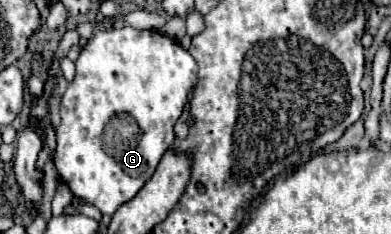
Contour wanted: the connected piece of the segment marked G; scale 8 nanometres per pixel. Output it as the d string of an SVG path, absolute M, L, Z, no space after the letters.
M100 28L92 38L90 42L82 48L78 60L76 60L76 76L74 80L68 84L64 96L62 96L62 102L60 102L60 116L62 116L62 122L60 122L60 128L56 132L56 138L58 138L58 146L56 146L56 168L58 168L58 174L62 178L64 184L68 184L68 188L74 192L76 198L82 198L84 202L88 204L94 204L96 208L100 208L102 214L108 214L112 216L122 204L130 202L138 192L140 188L152 178L160 158L164 156L164 152L174 144L174 124L176 120L182 116L182 110L188 102L188 96L196 84L196 76L198 76L198 64L196 60L190 56L188 50L184 50L176 40L168 38L168 36L160 36L158 32L152 32L152 30L136 30L136 28L122 28L122 30L114 30L114 28Z

